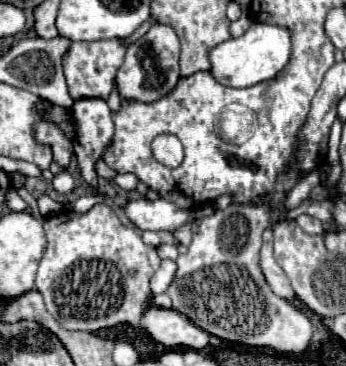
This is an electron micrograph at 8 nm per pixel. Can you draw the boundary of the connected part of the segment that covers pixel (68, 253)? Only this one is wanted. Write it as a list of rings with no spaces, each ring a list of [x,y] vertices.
[[[97,204],[87,214],[65,210],[47,218],[45,226],[47,254],[39,264],[35,288],[43,294],[47,312],[65,330],[97,332],[127,322],[133,328],[143,328],[167,348],[203,350],[209,344],[209,332],[195,326],[185,314],[167,314],[151,304],[149,280],[161,262],[157,248],[147,246],[135,226],[121,224],[107,204]]]

